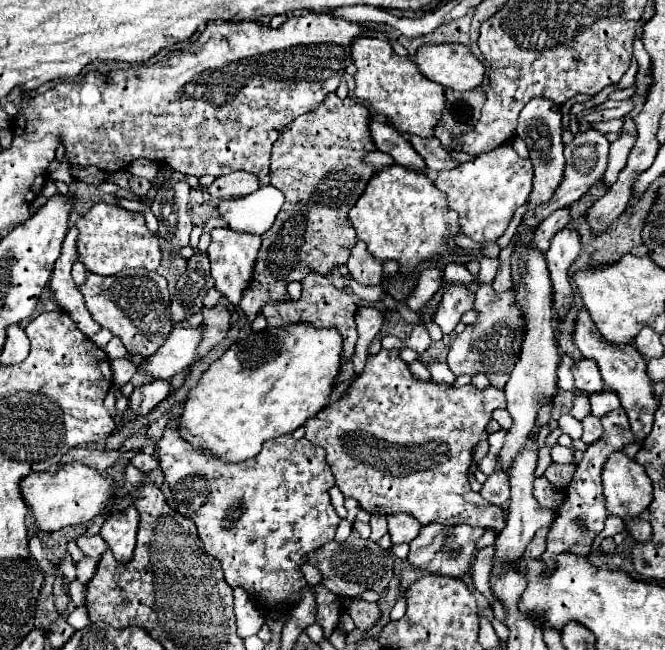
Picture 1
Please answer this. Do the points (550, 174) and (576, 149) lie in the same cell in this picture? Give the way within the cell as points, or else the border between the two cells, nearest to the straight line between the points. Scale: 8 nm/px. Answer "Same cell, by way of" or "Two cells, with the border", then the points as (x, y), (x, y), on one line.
Two cells, with the border (535, 211), (540, 205), (546, 204), (551, 200), (555, 195), (556, 189), (559, 188), (559, 184), (562, 182), (564, 165), (566, 165), (564, 146)

